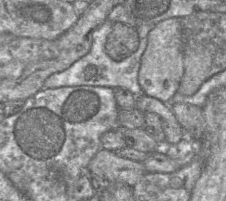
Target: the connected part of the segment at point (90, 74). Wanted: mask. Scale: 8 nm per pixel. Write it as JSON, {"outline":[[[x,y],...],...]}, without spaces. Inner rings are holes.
{"outline":[[[107,19],[100,27],[93,32],[93,41],[90,51],[72,64],[68,69],[50,75],[44,82],[43,88],[58,88],[69,86],[98,86],[109,87],[113,89],[125,88],[128,89],[137,98],[144,93],[138,82],[138,73],[141,65],[142,55],[147,47],[148,35],[152,26],[139,25],[136,28],[139,35],[139,46],[137,50],[121,61],[113,60],[105,50],[105,43],[108,35],[112,31],[112,23]]]}

